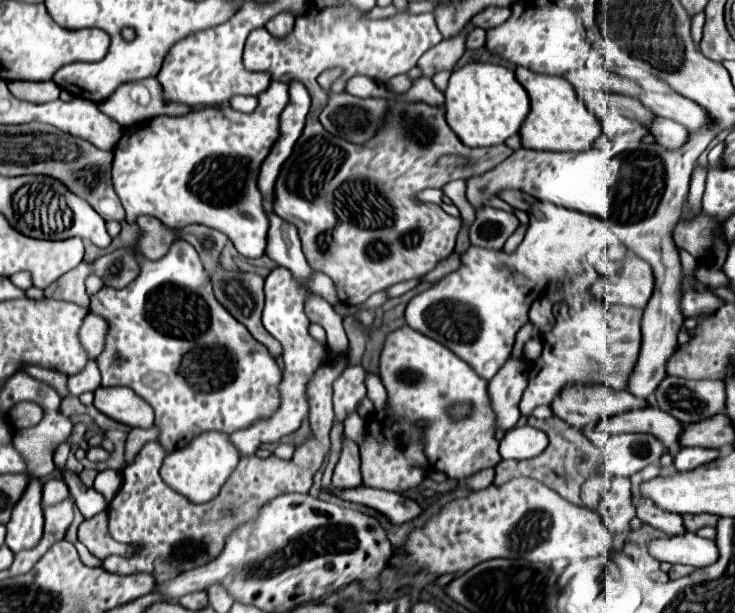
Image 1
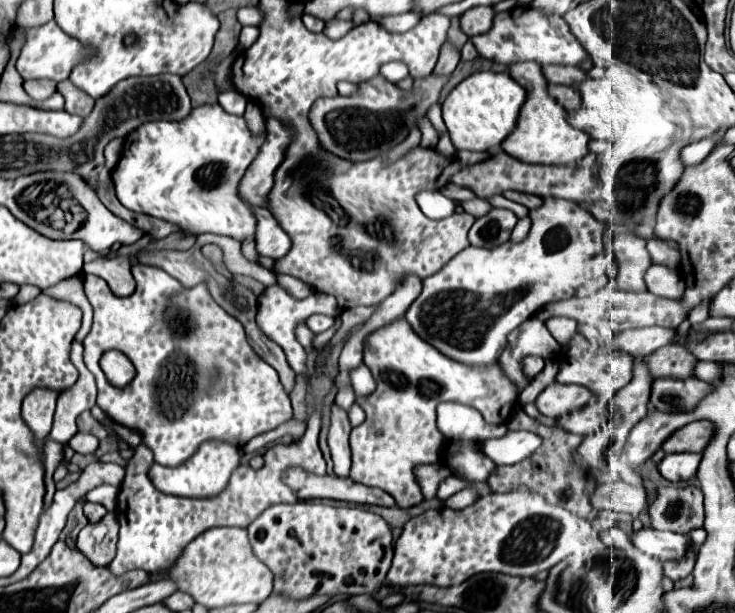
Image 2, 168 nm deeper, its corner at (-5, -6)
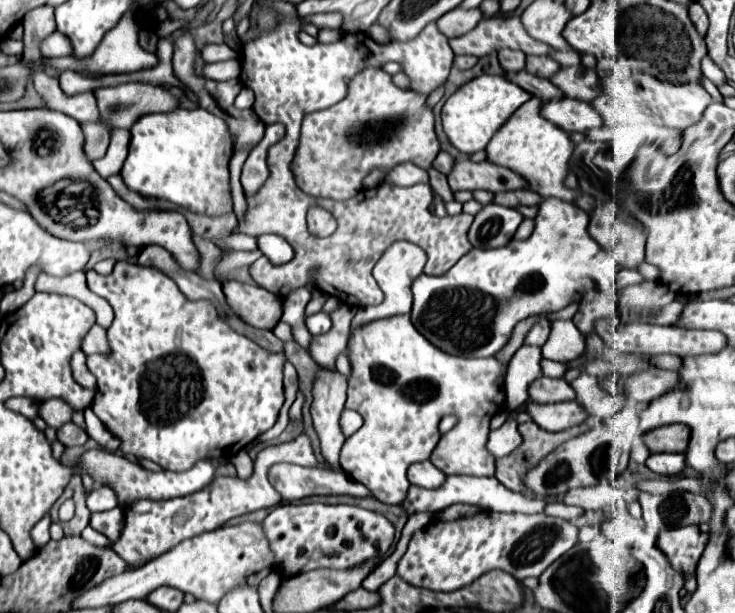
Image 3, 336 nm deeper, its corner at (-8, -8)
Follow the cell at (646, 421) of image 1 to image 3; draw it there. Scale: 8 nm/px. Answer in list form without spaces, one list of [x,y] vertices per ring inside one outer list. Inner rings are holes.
[[[576,401],[554,403],[554,405],[528,403],[528,413],[532,415],[534,423],[538,423],[542,429],[548,431],[564,431],[584,423],[590,417],[590,413]]]

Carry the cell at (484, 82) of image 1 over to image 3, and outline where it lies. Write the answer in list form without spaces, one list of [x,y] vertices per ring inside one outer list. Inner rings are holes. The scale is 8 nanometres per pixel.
[[[480,75],[468,83],[464,83],[442,107],[442,125],[448,141],[462,153],[482,151],[494,133],[512,117],[512,113],[524,105],[532,95],[512,83],[504,75]]]

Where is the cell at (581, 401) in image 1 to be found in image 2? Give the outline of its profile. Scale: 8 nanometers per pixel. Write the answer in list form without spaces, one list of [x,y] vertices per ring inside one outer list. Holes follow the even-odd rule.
[[[555,381],[539,393],[539,397],[535,399],[535,407],[543,415],[551,419],[559,419],[569,411],[585,407],[593,397],[595,395],[581,385],[561,385]]]

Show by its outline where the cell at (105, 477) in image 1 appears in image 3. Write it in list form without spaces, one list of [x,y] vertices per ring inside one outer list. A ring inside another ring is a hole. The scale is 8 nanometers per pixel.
[[[96,487],[92,495],[88,495],[86,505],[90,511],[108,511],[118,507],[118,497],[110,487]]]

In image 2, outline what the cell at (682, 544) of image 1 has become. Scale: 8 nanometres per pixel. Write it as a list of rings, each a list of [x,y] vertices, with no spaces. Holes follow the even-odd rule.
[[[649,527],[633,531],[629,539],[639,551],[653,555],[661,561],[681,559],[687,553],[687,547],[691,543],[687,535],[679,535],[671,531],[655,531]]]

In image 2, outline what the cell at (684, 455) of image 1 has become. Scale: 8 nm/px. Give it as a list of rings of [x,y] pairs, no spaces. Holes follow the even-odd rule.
[[[673,453],[673,455],[665,455],[663,461],[657,465],[659,473],[667,479],[667,481],[687,481],[697,473],[697,465],[701,461],[699,453]]]

